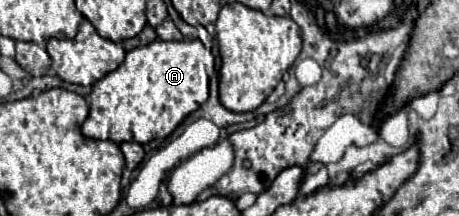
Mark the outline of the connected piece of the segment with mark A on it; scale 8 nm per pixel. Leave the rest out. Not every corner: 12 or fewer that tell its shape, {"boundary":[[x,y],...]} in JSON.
{"boundary":[[199,39],[153,41],[93,83],[81,133],[165,139],[209,97]]}

